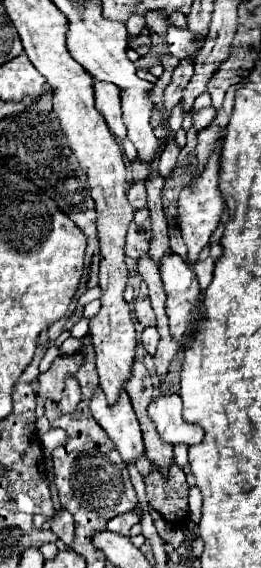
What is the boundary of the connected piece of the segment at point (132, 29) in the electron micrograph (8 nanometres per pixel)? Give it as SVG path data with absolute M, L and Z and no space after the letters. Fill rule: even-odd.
M132 16L132 18L126 22L126 28L128 28L128 34L130 34L130 36L138 36L138 34L144 32L146 22L144 22L142 16Z

